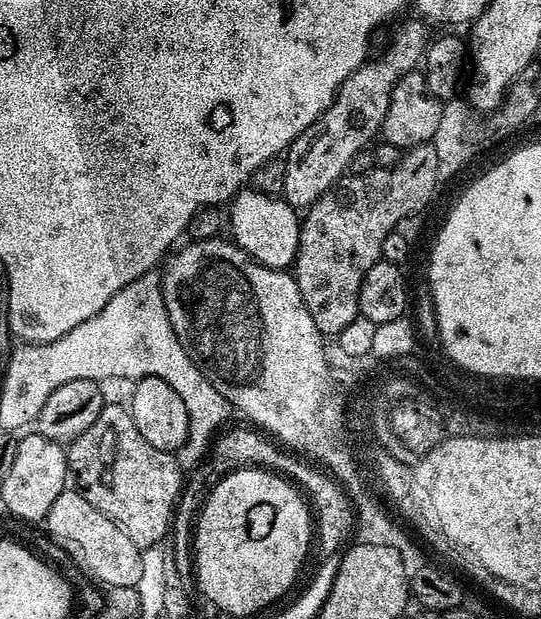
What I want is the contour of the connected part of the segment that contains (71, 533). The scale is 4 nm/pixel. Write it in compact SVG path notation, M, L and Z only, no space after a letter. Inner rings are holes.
M65 487L64 492L54 498L54 506L50 506L46 517L47 524L47 539L54 541L87 579L108 590L112 587L136 587L142 575L142 550L130 542L130 534L126 534L118 522L90 506L75 487Z

